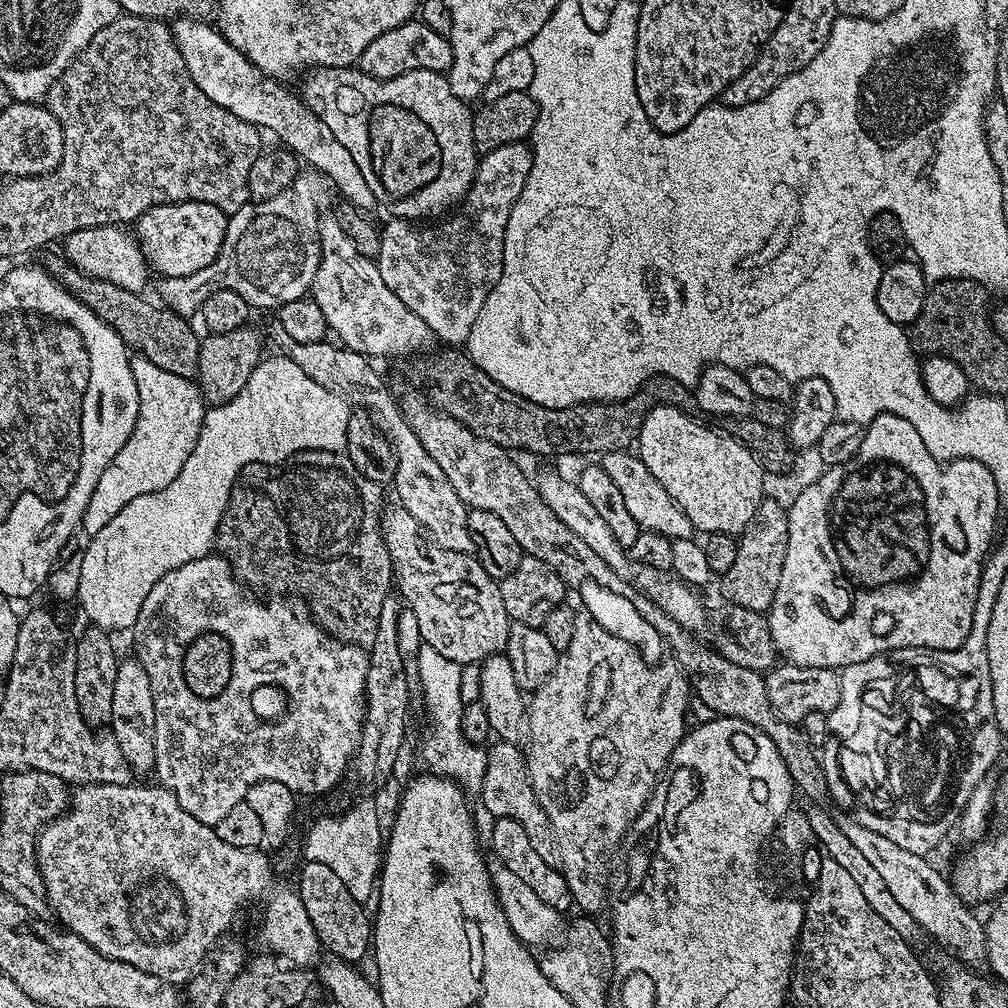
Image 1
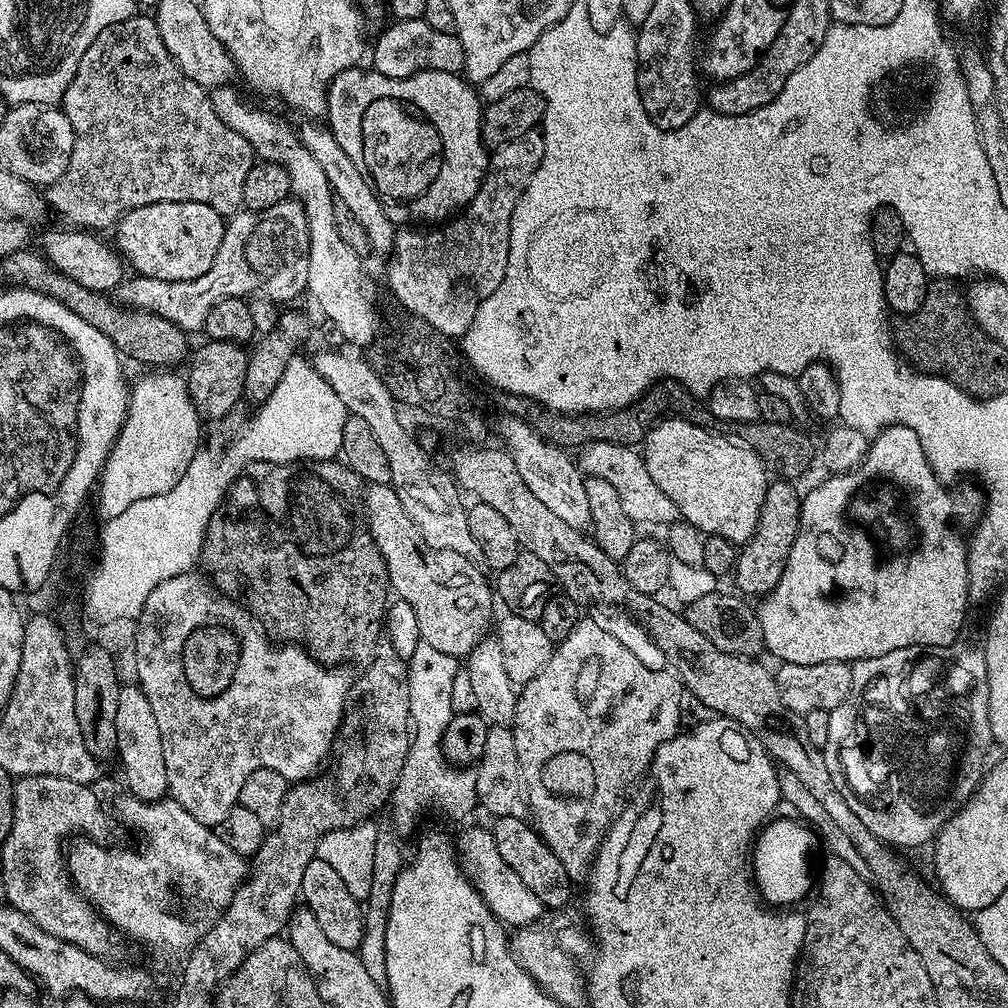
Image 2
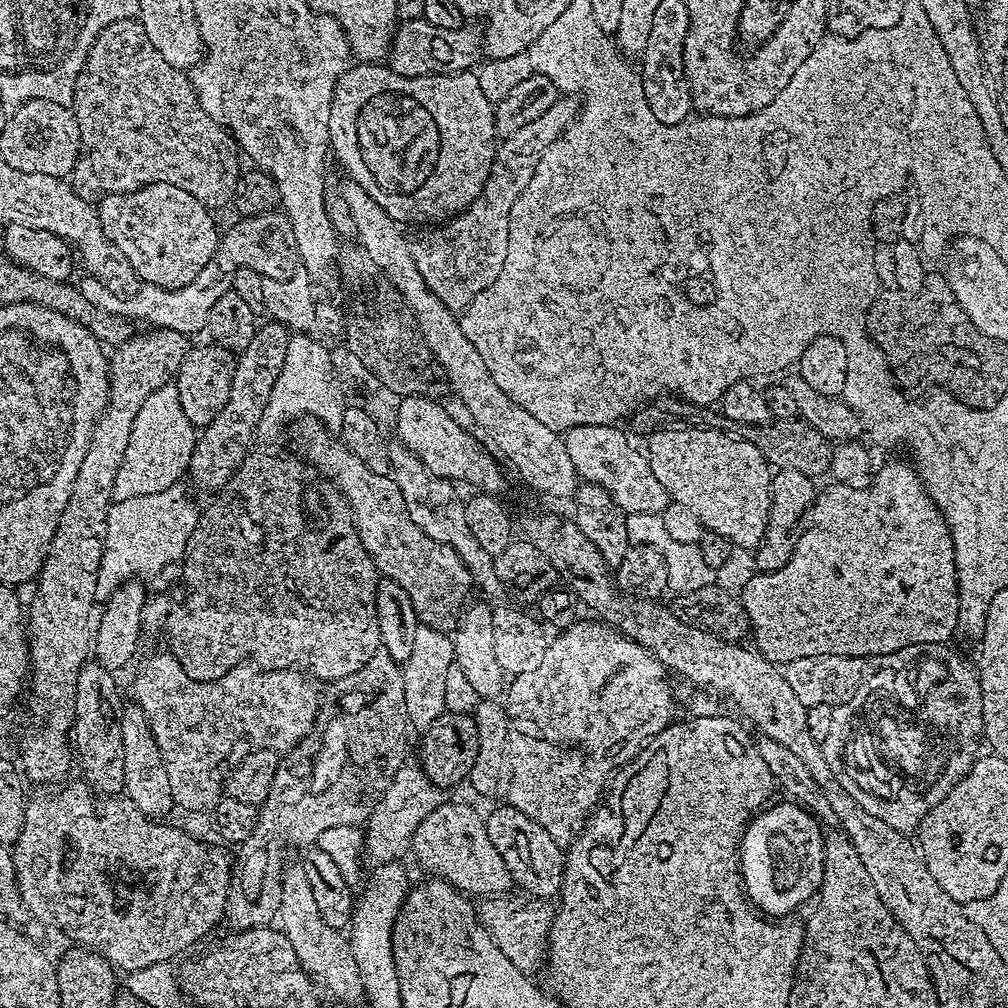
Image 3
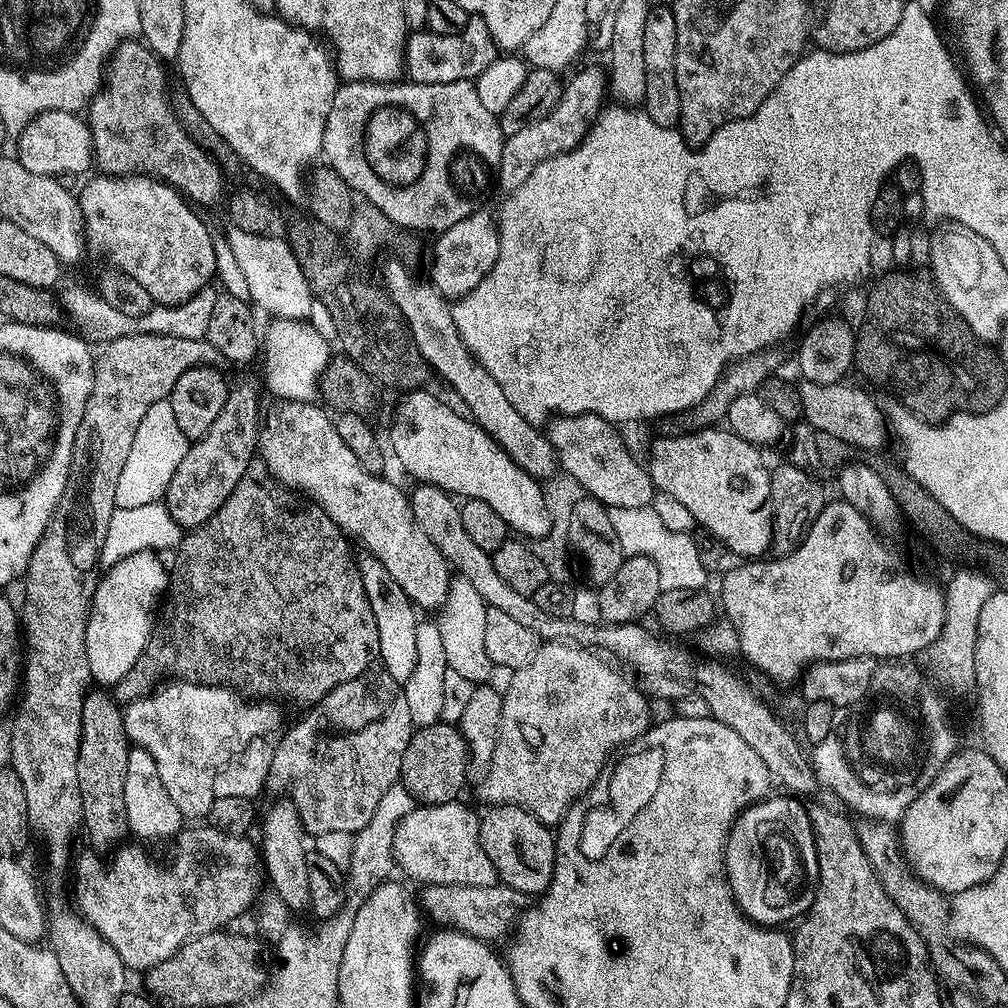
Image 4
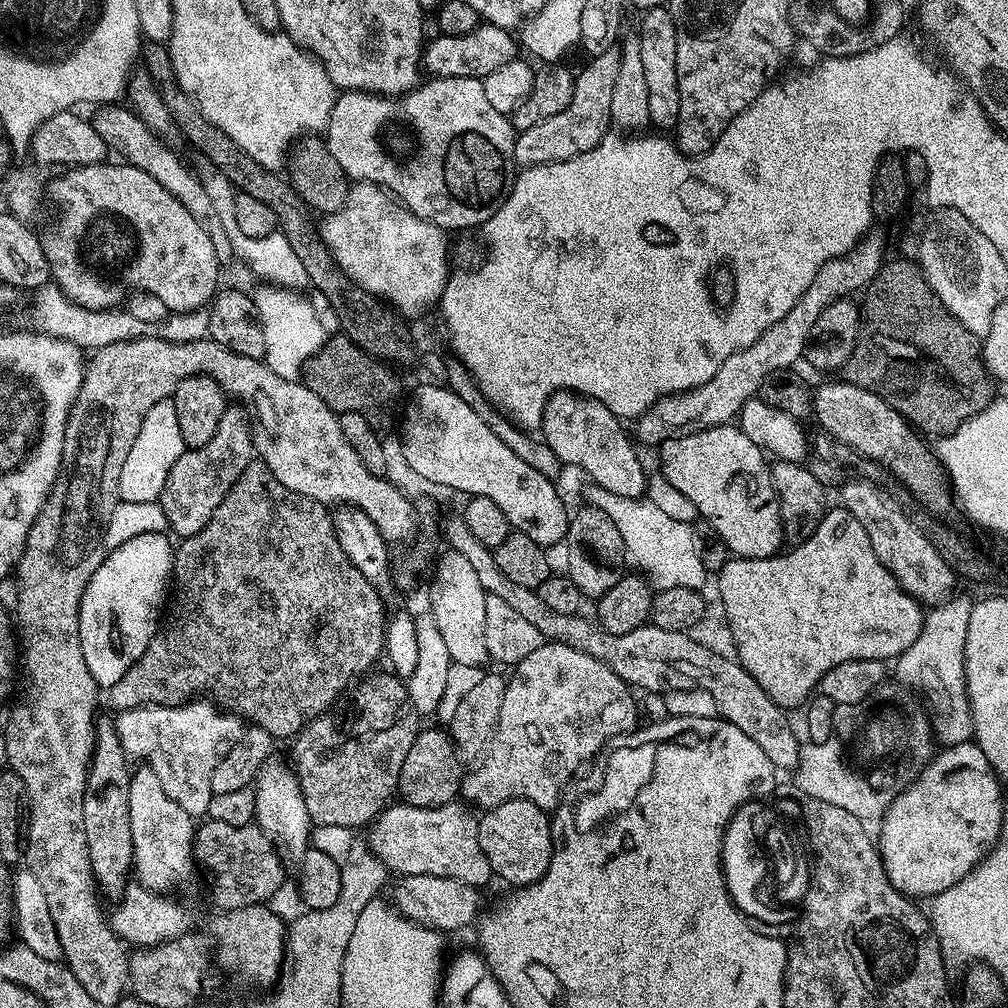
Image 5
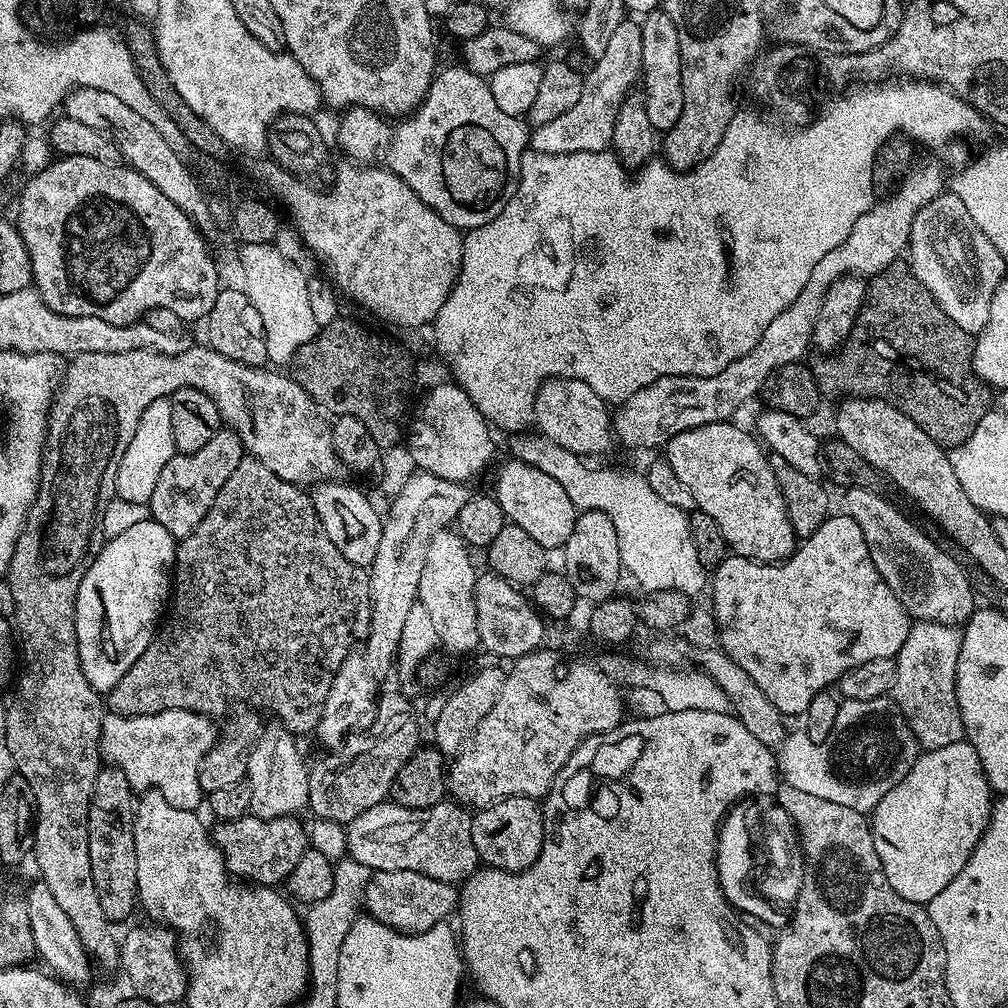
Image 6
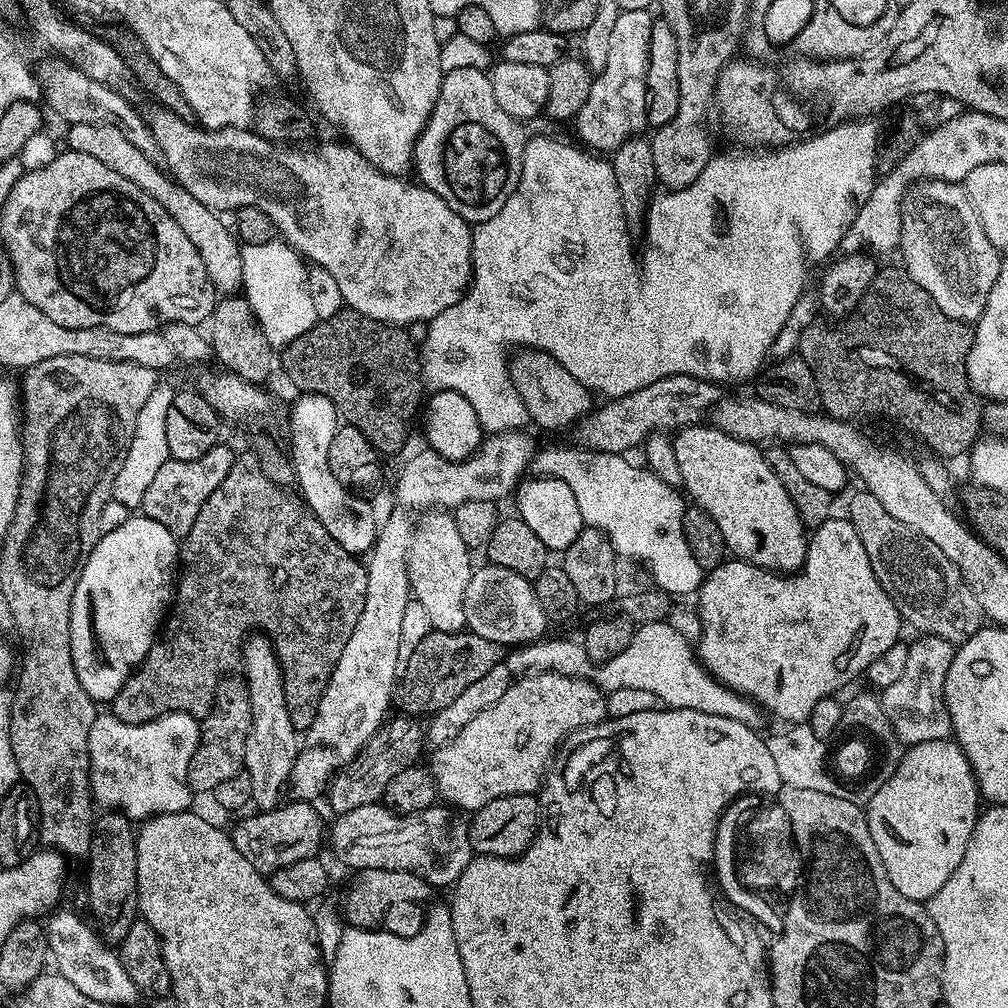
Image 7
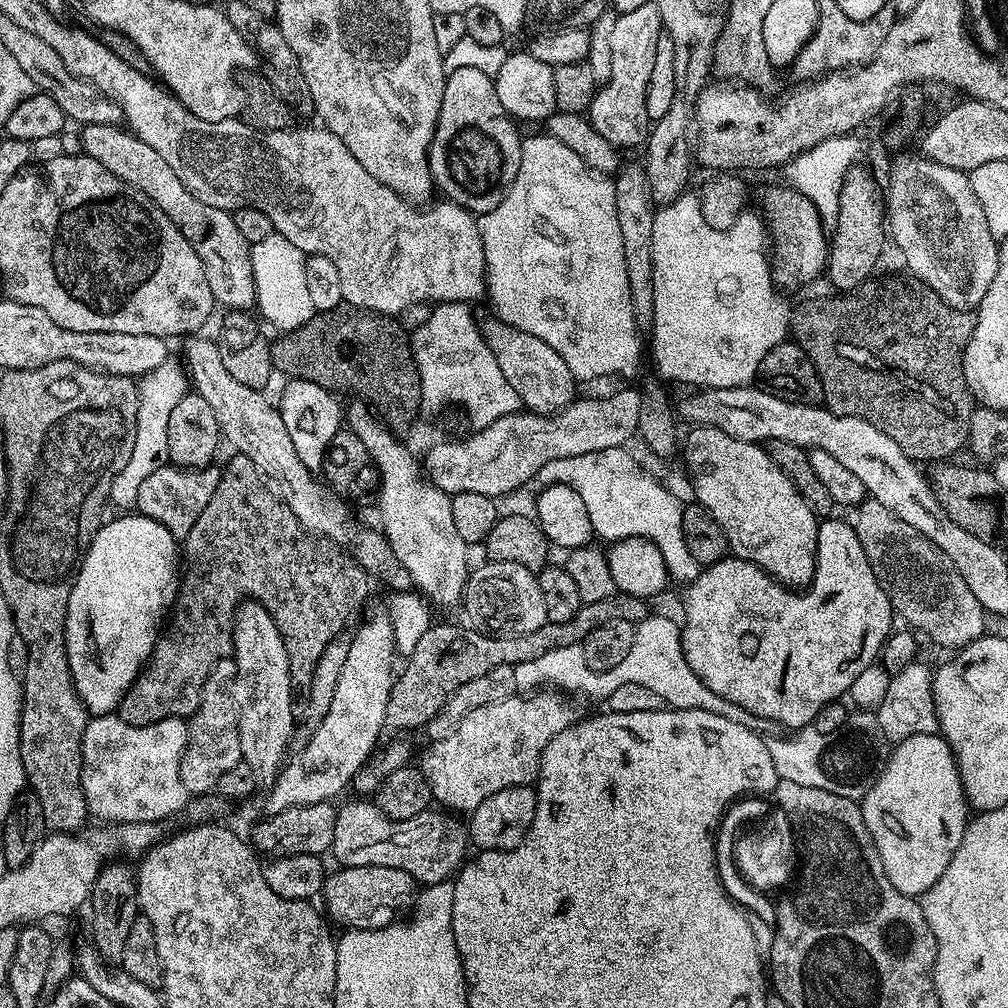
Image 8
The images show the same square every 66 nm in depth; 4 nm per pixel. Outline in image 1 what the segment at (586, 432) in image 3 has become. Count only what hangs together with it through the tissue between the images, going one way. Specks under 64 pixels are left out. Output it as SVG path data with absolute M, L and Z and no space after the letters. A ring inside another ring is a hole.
M628 450L605 452L599 457L598 463L618 485L618 490L626 502L626 507L630 510L630 515L634 517L634 522L638 522L638 526L643 531L657 532L667 536L671 541L687 540L693 535L694 529L690 518L686 518L686 514L677 506L674 498L670 498L670 494L666 494L662 482L658 482L658 478L654 478L654 474L650 474L650 470L646 470L639 455Z

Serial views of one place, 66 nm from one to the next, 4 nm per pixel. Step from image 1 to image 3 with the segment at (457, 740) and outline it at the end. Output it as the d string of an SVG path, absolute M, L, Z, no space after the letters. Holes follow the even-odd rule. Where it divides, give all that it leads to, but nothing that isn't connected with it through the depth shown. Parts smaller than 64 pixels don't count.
M423 626L416 628L414 646L410 650L410 658L403 661L404 689L406 690L406 714L409 725L413 729L427 730L445 715L444 707L448 704L448 675L454 672L454 642L436 628ZM405 762L394 774L386 794L378 802L374 814L369 818L363 829L364 850L369 865L395 864L401 859L403 852L412 847L412 835L418 830L419 824L442 803L441 789L432 784L423 772L421 765Z

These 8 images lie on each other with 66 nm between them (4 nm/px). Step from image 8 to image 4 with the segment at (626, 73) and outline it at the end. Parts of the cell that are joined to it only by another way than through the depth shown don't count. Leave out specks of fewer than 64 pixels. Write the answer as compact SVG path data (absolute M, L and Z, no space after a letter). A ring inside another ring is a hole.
M600 67L584 68L581 72L573 74L564 84L564 92L560 100L542 118L538 118L531 126L522 126L518 134L507 137L502 150L502 158L494 173L495 183L500 183L501 193L507 194L518 190L530 174L534 174L534 166L538 166L551 156L556 156L560 152L569 152L584 140L584 135L592 127L592 121L600 115L604 98L604 88L606 92L606 74Z

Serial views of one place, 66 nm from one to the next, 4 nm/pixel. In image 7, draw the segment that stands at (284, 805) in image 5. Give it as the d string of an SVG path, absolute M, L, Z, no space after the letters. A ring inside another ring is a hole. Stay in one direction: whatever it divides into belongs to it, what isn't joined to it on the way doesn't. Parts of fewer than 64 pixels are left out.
M263 634L247 637L242 649L243 670L252 715L246 738L243 771L250 774L252 804L257 809L267 810L277 807L285 799L296 762L298 729L290 722L290 710L284 693L284 673L280 671L280 659L276 657L276 649L269 637Z

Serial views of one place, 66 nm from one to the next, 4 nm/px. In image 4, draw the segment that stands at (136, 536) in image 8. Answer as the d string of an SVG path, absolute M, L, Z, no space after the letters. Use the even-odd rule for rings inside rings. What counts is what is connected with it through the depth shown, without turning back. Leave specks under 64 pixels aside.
M155 551L135 552L111 565L105 571L108 573L99 577L86 626L86 658L92 680L100 683L97 685L116 684L147 646L154 625L152 607L159 596L161 599L165 595L170 577L166 564L156 556L159 555Z

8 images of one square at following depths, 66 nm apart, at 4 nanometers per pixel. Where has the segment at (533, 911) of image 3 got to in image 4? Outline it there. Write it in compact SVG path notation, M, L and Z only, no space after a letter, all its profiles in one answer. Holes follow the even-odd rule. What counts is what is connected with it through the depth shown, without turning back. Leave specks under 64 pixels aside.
M497 882L494 886L454 886L429 884L423 889L424 904L436 916L449 920L449 925L485 942L500 940L512 928L512 908L520 908L525 893L514 890L509 884Z

